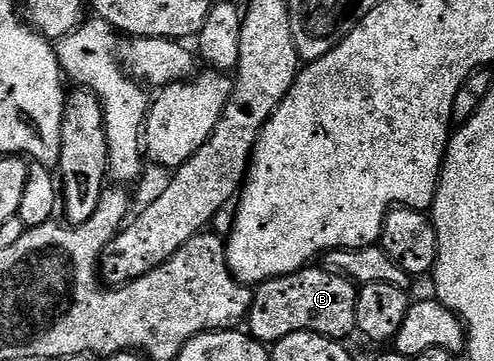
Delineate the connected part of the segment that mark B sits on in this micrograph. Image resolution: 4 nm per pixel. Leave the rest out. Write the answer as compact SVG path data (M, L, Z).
M317 264L310 265L303 270L297 270L287 276L272 278L260 283L253 290L253 303L247 319L248 333L262 344L272 344L291 336L295 332L303 332L304 330L312 334L321 334L325 338L345 340L345 337L349 333L352 335L357 328L357 317L355 316L357 292L358 287L351 279L335 276Z

